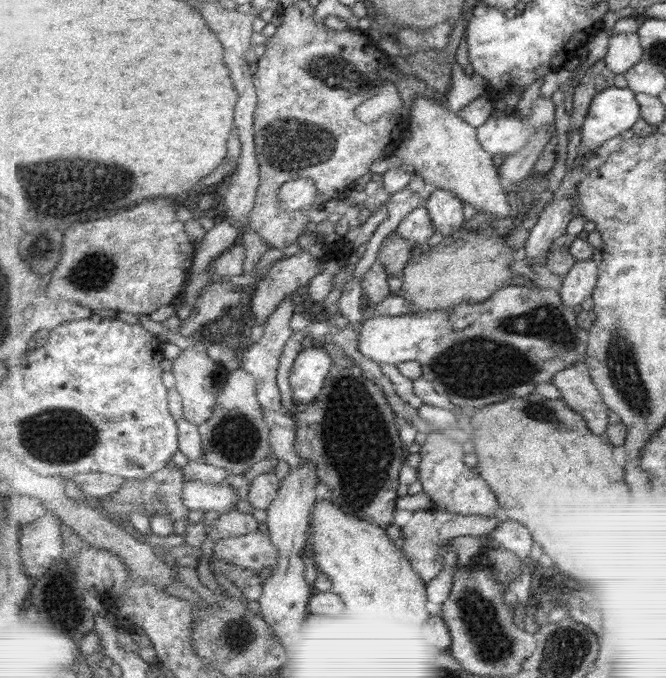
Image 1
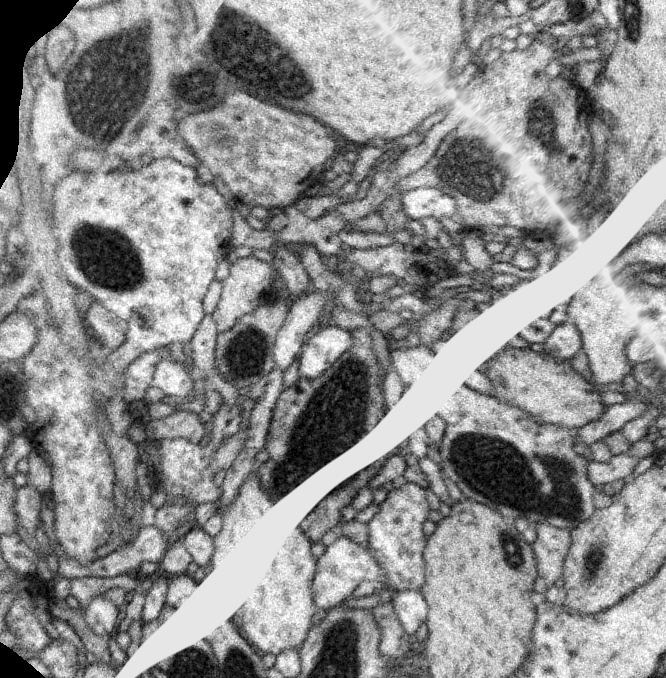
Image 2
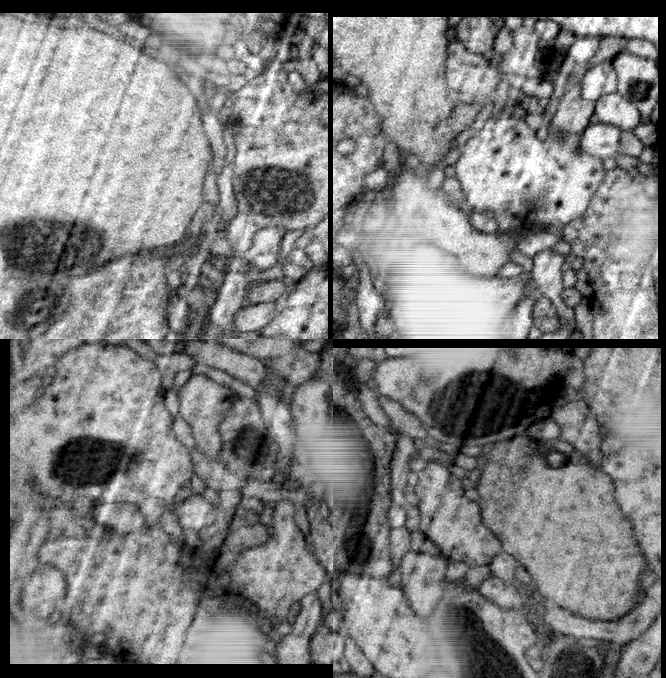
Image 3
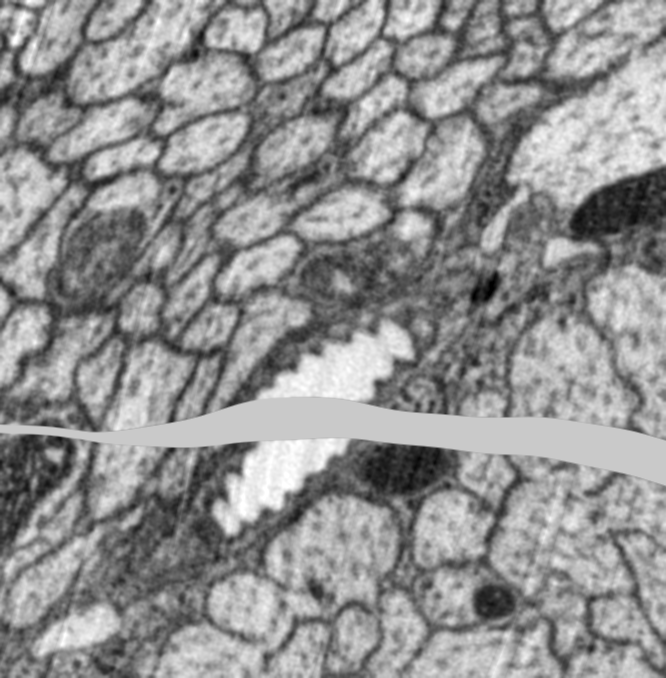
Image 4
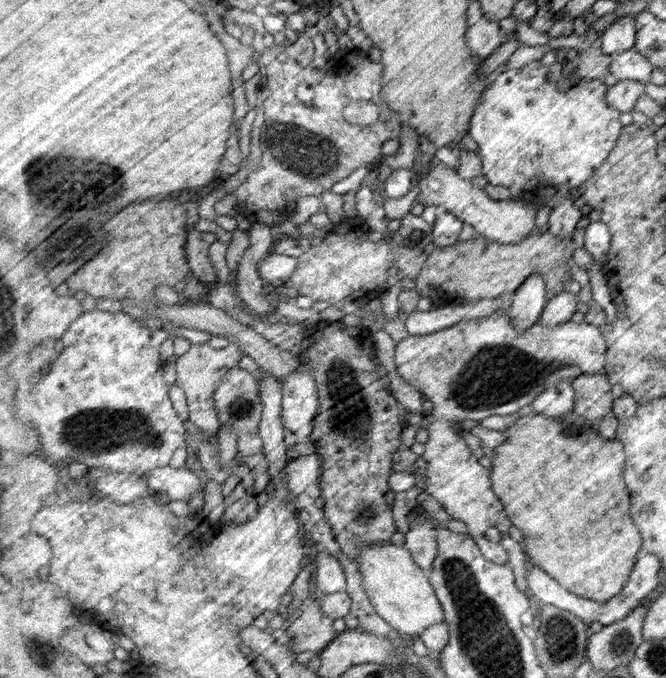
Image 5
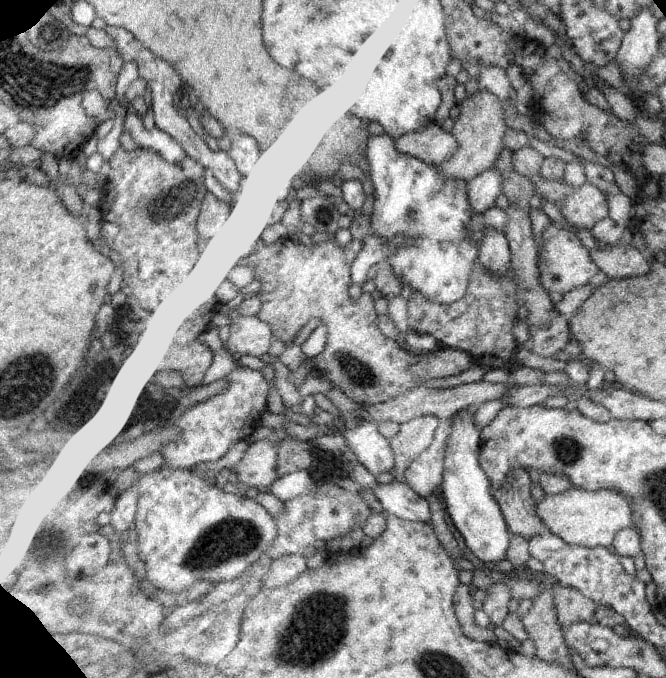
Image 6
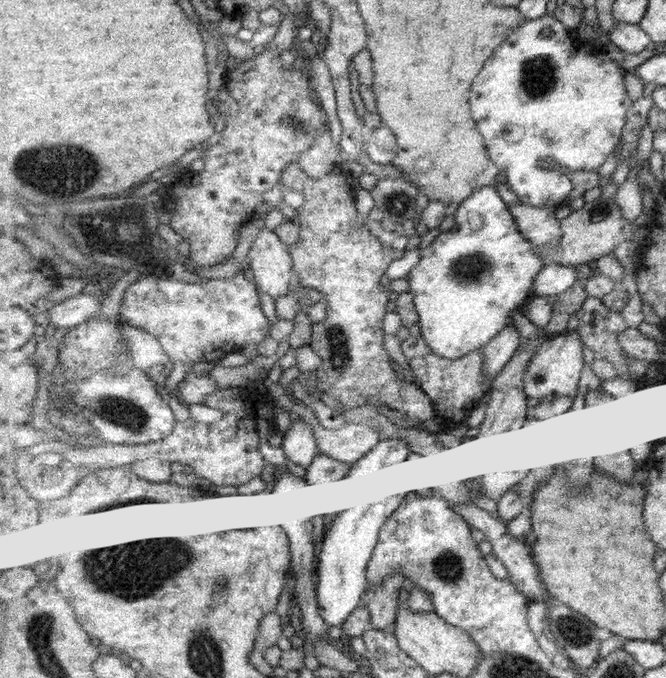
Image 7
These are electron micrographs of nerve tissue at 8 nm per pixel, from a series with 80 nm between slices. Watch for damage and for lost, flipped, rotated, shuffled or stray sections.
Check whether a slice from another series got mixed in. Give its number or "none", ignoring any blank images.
4

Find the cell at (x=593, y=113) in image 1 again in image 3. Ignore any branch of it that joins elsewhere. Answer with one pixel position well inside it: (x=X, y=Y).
(x=604, y=140)

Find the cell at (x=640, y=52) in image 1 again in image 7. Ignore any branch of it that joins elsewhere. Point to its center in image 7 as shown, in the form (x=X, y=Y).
(x=632, y=7)

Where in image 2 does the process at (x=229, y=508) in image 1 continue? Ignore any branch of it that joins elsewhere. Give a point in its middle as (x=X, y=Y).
(x=170, y=377)

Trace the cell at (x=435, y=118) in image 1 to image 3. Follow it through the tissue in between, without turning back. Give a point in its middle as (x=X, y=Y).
(x=420, y=211)

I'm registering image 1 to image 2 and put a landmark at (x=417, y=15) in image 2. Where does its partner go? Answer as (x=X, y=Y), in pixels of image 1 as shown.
(x=170, y=54)

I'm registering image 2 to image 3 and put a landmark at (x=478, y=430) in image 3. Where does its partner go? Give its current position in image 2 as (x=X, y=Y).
(x=479, y=490)

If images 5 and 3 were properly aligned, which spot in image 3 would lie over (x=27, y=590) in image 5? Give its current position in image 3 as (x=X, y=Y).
(x=40, y=629)

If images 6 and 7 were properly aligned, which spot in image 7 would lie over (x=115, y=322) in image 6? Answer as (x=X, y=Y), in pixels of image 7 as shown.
(x=179, y=183)

